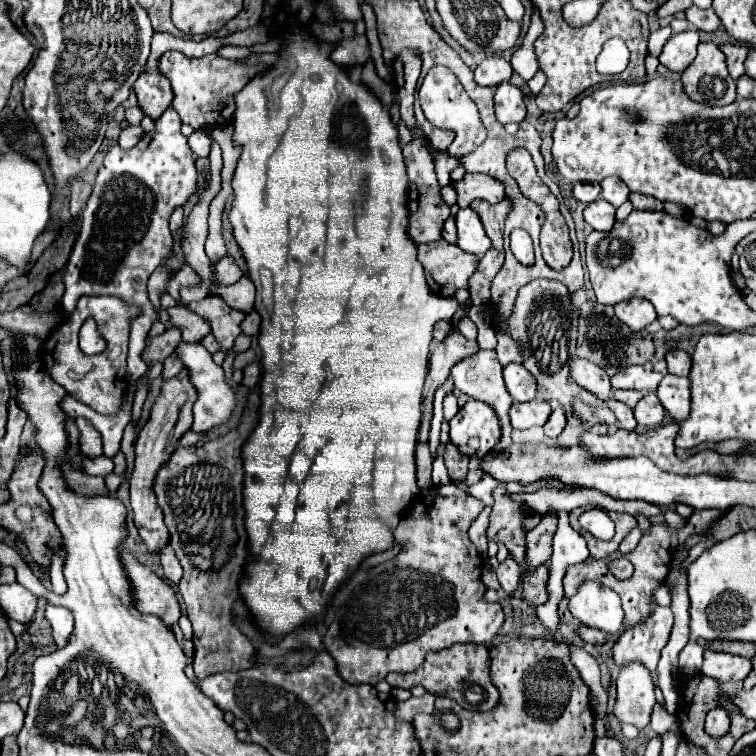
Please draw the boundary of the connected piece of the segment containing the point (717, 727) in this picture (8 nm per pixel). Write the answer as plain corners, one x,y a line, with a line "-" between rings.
713,708
707,713
705,731
713,738
723,738
729,732
729,714
723,708

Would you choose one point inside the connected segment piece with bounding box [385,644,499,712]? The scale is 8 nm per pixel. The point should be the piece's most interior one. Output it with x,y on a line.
461,671

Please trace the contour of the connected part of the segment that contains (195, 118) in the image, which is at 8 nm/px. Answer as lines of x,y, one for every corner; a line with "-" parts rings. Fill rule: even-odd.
173,50
161,56
159,68
161,68
161,74
165,74
171,80
171,86
175,92
173,108
181,112
179,116
183,124
191,124
195,130
203,130
203,128
227,126
229,122
233,122
235,92
245,88
253,80
253,76
263,74
267,68
273,68
273,66
267,66
267,64
247,66
239,60
227,60
217,54
209,54
203,58
187,58
185,54

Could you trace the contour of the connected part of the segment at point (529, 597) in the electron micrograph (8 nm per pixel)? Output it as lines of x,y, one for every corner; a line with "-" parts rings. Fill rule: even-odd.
547,564
539,566
537,570
529,570
525,574
525,582
523,582
523,600
539,606
545,604
549,600
549,592
547,592
547,578
549,578
549,568

